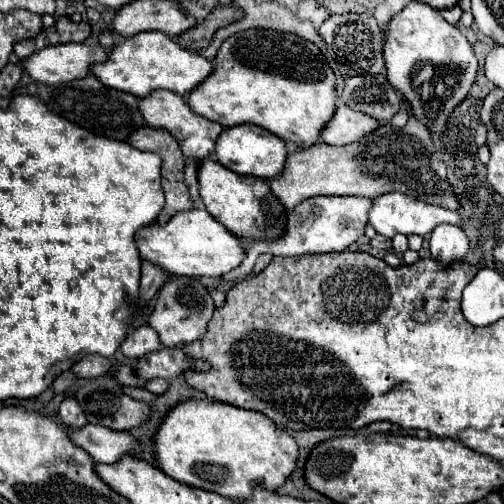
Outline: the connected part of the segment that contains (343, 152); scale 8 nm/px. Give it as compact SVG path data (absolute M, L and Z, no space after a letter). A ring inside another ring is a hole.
M404 98L409 115L408 124L396 132L394 126L384 124L366 136L360 142L346 144L346 146L328 146L328 144L314 144L310 148L300 148L288 154L282 174L268 180L272 194L284 204L284 210L290 212L302 200L312 196L364 196L374 198L386 192L402 192L416 196L432 206L442 206L448 210L456 210L458 202L452 198L452 188L448 182L442 182L438 172L434 170L434 162L438 158L436 148L432 144L430 134L426 128L416 122L411 108ZM366 156L366 168L360 158Z

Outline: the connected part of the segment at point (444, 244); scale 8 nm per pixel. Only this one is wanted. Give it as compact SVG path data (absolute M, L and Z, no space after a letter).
M440 224L434 228L432 238L430 238L430 254L442 266L464 262L468 254L468 238L458 226Z

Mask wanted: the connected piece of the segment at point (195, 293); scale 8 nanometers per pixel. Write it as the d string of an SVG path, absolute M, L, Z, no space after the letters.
M170 276L162 288L158 290L156 306L152 314L148 316L148 324L158 332L160 342L164 346L180 346L190 344L198 340L206 332L206 324L212 318L214 302L208 294L208 288L198 278L186 278L186 276Z

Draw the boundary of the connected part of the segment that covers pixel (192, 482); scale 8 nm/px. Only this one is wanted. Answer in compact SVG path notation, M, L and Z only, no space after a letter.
M190 398L178 402L166 412L154 434L154 460L164 474L188 486L210 490L232 500L246 500L252 494L254 484L260 484L266 490L276 490L278 486L282 486L294 470L296 456L296 440L284 430L280 430L272 420L268 420L268 416L264 416L262 412L242 410L214 400Z

